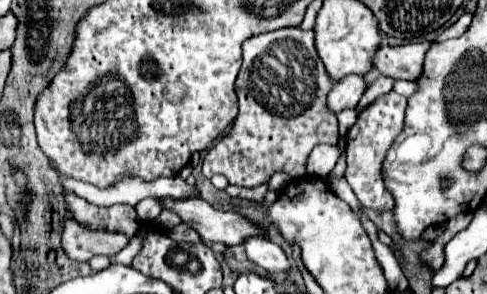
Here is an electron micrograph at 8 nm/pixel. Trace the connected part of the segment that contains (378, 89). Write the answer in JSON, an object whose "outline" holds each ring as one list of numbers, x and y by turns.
{"outline":[[375,76,375,80,367,86,367,90,363,92,363,96,361,96,361,100,359,100,359,104,357,104,357,112,361,112,361,110,365,110,373,100,377,100,379,96,383,96,383,94,387,94,389,90,393,88,393,78,387,78,387,76]]}

